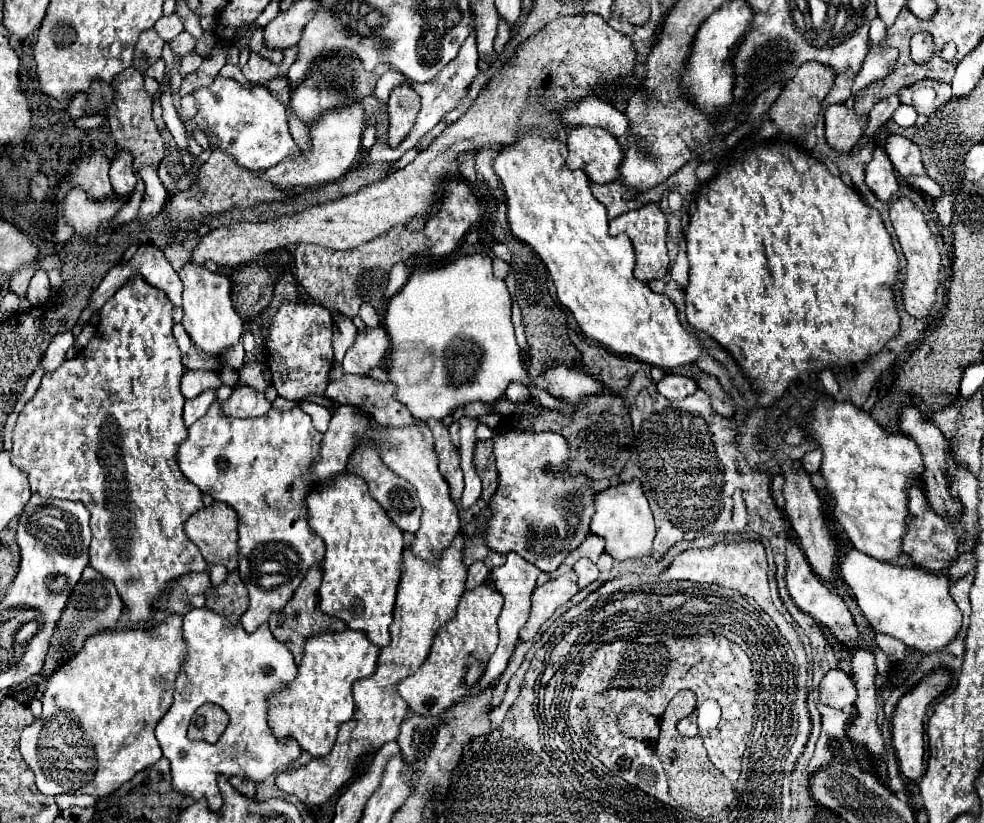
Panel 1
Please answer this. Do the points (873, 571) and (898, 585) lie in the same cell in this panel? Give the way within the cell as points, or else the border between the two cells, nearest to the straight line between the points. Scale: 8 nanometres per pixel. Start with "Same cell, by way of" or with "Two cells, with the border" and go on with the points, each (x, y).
Same cell, by way of (883, 584)

